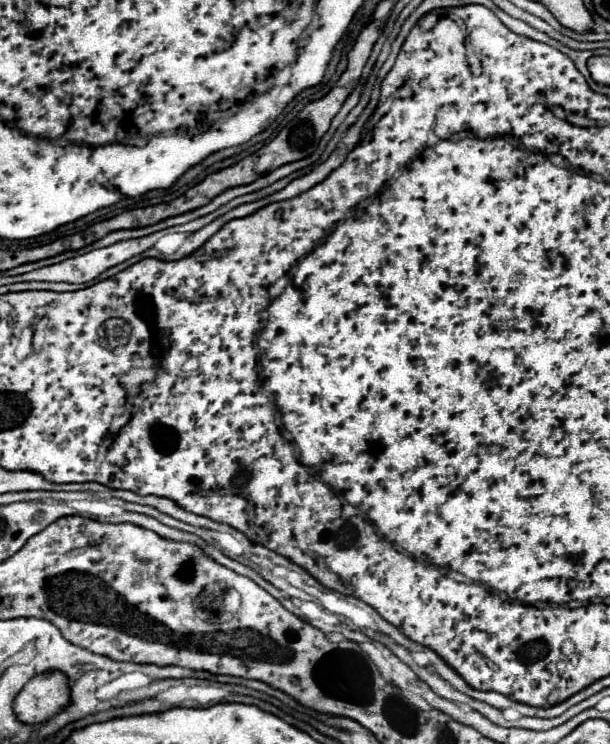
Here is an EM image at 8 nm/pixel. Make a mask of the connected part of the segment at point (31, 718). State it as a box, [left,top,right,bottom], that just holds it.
[14,670,72,724]

